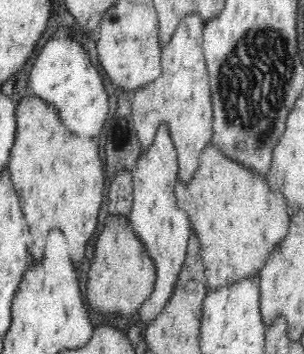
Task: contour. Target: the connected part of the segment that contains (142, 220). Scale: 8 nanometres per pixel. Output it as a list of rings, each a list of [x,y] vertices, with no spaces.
[[[162,122],[162,126],[158,126],[150,148],[141,150],[131,171],[134,202],[132,202],[129,222],[136,237],[144,243],[144,247],[156,267],[154,290],[148,301],[144,302],[137,312],[140,317],[139,321],[147,325],[162,313],[173,296],[174,286],[183,272],[182,268],[186,261],[188,239],[193,234],[188,215],[177,205],[175,186],[179,174],[179,160],[168,127],[164,126],[164,123]]]

